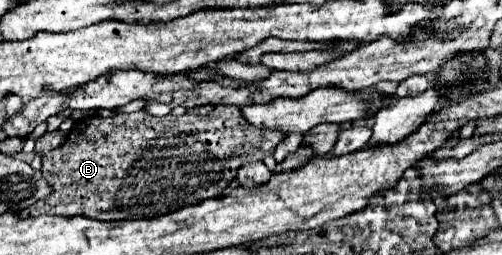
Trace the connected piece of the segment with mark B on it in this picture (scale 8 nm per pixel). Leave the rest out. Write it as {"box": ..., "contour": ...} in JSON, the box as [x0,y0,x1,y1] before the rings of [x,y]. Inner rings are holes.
{"box":[39,105,285,221],"contour":[[[217,105],[209,115],[191,115],[191,113],[183,113],[179,117],[173,115],[165,115],[165,117],[155,117],[151,113],[147,113],[145,109],[135,111],[135,113],[119,113],[115,117],[99,117],[99,115],[89,115],[81,121],[75,121],[73,129],[69,131],[65,143],[49,153],[43,155],[43,165],[41,165],[41,173],[43,179],[51,185],[51,195],[45,197],[43,201],[39,201],[41,205],[41,213],[49,213],[49,215],[85,215],[89,219],[103,219],[103,221],[111,221],[111,219],[151,219],[151,217],[159,217],[165,215],[169,211],[181,209],[185,205],[191,203],[199,203],[207,197],[221,197],[223,189],[235,179],[235,171],[237,167],[249,163],[249,161],[261,161],[267,155],[271,155],[277,147],[277,143],[283,139],[285,135],[281,131],[263,131],[257,127],[251,127],[251,123],[247,123],[247,119],[243,119],[241,109],[235,105]]]}

